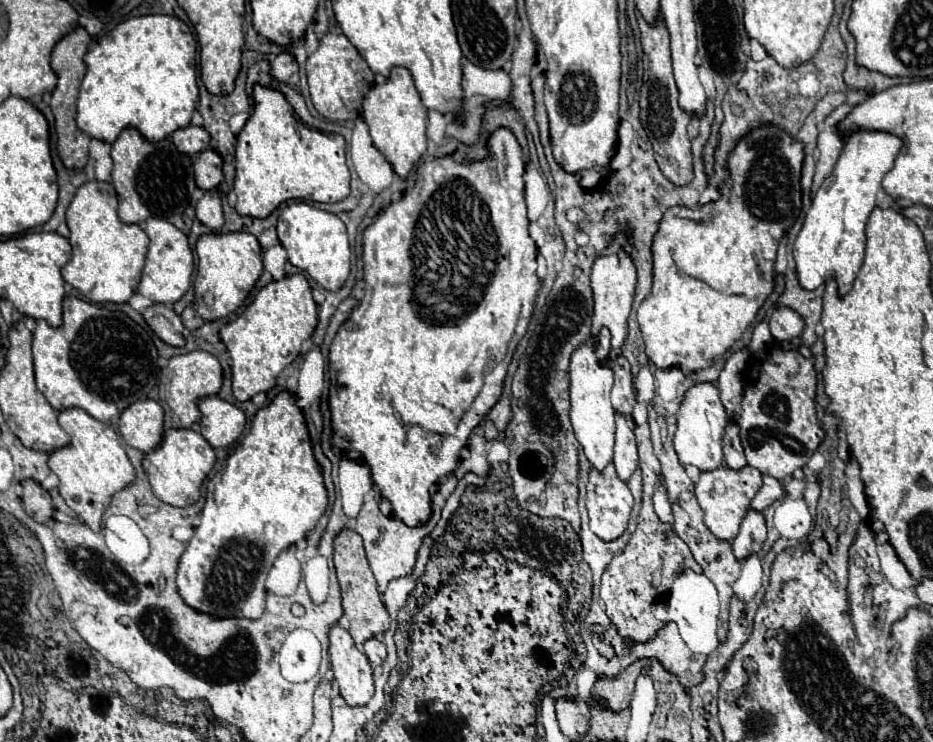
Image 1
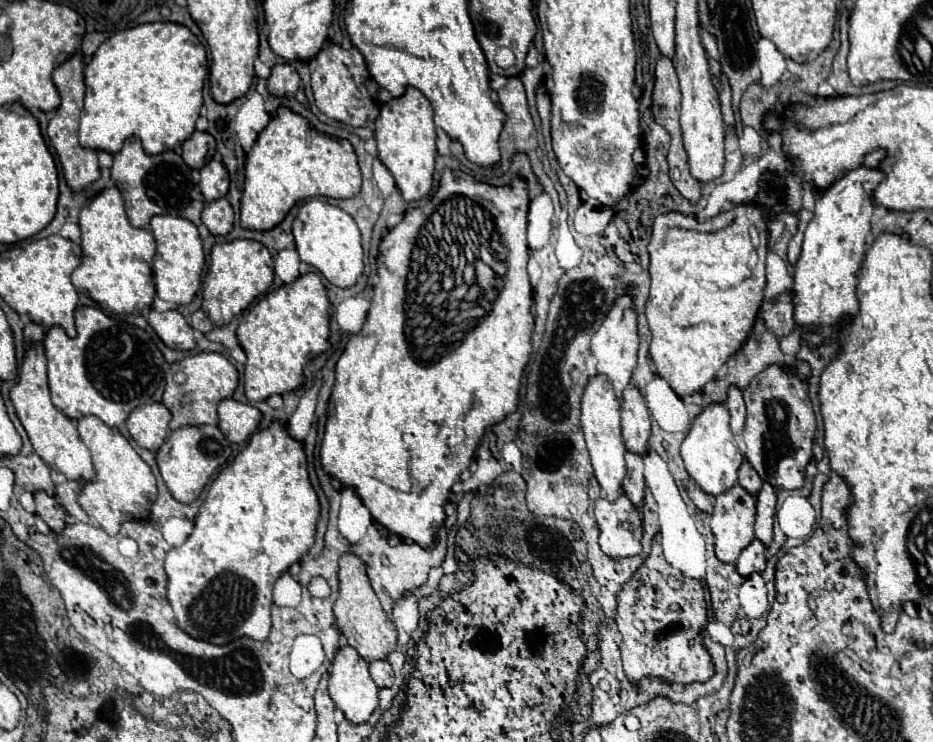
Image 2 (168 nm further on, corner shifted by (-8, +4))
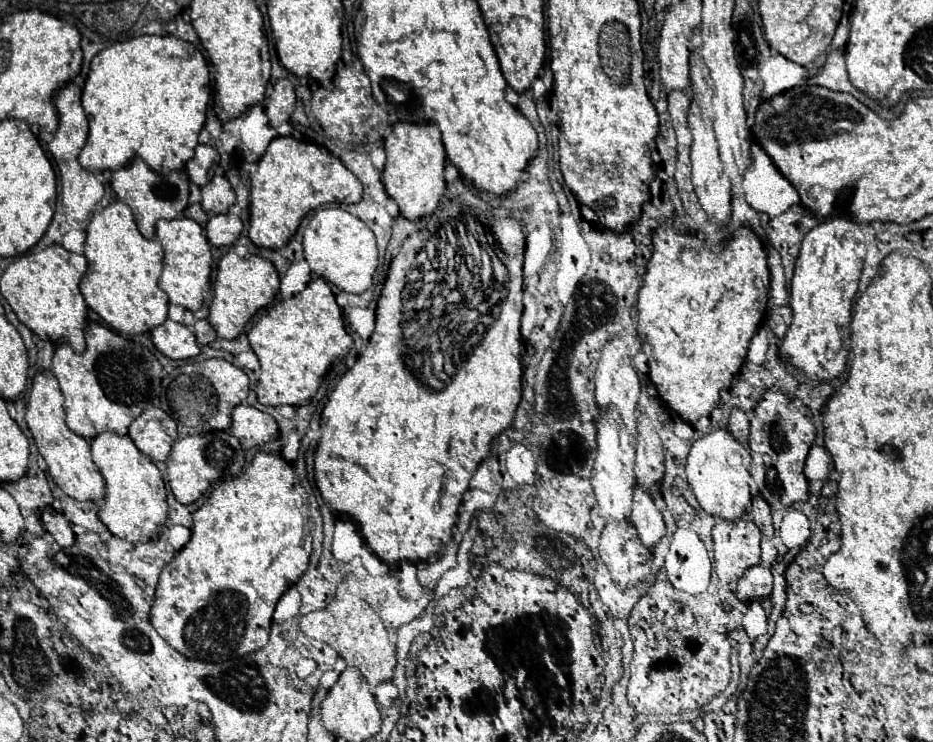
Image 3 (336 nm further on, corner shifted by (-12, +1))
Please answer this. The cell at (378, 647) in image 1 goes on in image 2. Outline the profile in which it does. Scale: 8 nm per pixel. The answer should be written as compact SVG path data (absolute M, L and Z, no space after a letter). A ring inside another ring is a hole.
M380 658L378 662L370 662L370 674L372 674L374 682L378 684L378 688L392 686L394 672L392 672L392 666L390 666L390 662L386 658Z

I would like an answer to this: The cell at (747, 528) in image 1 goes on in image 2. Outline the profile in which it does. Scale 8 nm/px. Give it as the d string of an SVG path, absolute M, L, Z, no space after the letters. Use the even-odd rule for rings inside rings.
M754 538L750 542L750 546L746 546L742 550L742 554L738 556L738 562L736 562L738 572L742 576L750 576L754 572L762 572L764 564L766 564L764 552L766 552L766 546L762 546L762 542L758 542L758 538Z

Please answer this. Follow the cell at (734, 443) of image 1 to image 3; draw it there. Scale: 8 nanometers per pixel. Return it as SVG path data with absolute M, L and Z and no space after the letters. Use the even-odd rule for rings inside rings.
M754 497L752 505L750 505L750 519L760 527L760 531L770 537L772 535L772 513L770 513L770 505L766 499L762 497Z

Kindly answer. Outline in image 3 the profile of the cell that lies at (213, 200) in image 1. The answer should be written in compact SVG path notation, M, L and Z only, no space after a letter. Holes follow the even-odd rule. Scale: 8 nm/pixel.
M230 211L212 215L206 225L206 233L212 245L228 245L238 237L240 231L242 231L242 219Z

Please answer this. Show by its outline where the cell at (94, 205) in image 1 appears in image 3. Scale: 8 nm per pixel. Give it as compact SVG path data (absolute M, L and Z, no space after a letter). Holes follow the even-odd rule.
M112 201L92 215L82 253L88 257L88 269L86 279L80 279L80 291L112 329L140 333L166 321L168 295L158 287L164 249L154 235L144 237L138 231L132 209L126 203Z

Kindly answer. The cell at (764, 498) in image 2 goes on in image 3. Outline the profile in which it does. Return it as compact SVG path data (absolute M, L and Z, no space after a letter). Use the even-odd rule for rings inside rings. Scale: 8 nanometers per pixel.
M764 537L762 539L762 543L760 543L760 557L762 557L762 563L764 565L772 565L776 561L778 553L776 553L776 547L772 547L770 537Z

